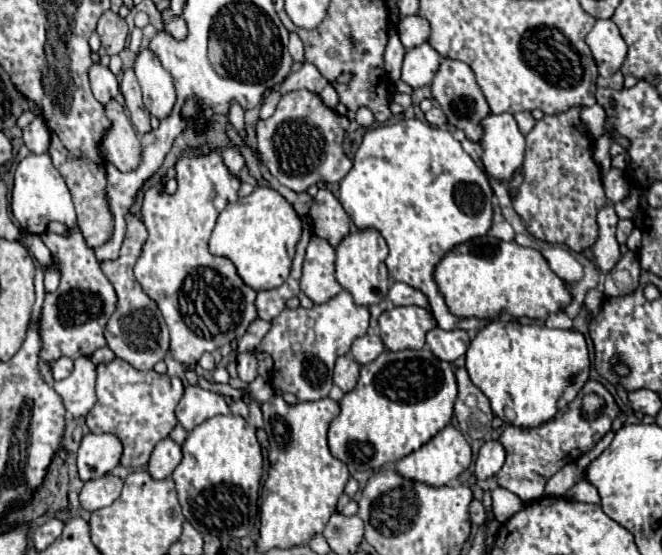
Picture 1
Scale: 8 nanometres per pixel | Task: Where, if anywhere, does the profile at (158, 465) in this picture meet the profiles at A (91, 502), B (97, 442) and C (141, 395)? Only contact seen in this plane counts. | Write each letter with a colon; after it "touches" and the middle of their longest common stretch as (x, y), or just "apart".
A: apart
B: apart
C: touches (153, 449)

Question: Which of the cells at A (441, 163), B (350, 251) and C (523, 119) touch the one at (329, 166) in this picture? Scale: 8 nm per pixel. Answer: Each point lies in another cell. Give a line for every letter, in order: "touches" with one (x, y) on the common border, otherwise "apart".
A: touches (348, 171)
B: apart
C: apart

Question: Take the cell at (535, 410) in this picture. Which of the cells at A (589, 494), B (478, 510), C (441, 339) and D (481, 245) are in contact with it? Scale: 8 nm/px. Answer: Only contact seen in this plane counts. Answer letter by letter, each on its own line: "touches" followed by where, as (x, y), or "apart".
A: apart
B: apart
C: touches (468, 345)
D: touches (502, 318)

